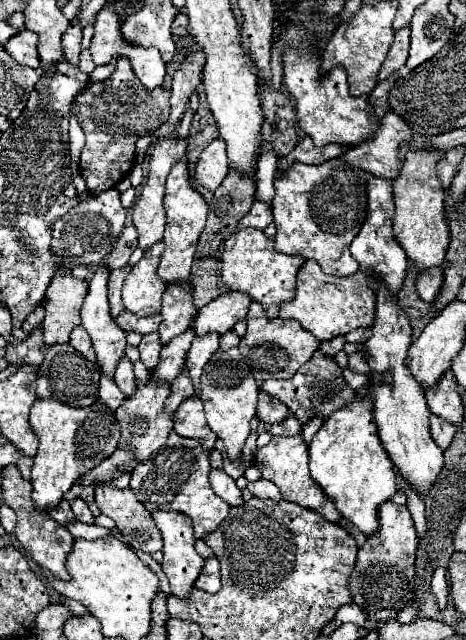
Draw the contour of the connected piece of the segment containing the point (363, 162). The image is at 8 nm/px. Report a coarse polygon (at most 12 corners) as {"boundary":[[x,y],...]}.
{"boundary":[[388,112],[382,128],[342,158],[374,176],[396,178],[408,124]]}

